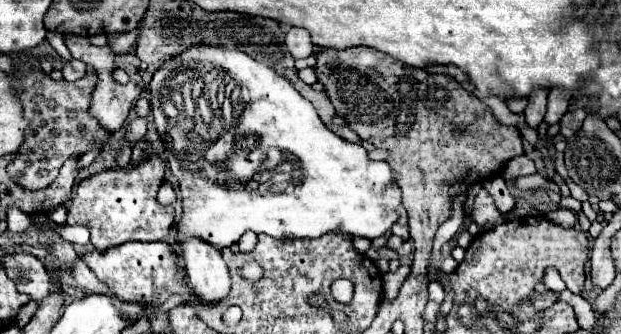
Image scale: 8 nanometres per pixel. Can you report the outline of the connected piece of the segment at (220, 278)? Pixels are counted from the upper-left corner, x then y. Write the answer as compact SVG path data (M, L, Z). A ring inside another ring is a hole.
M197 236L185 238L181 242L181 254L189 272L189 284L203 302L215 302L227 296L231 286L229 268L213 244Z

